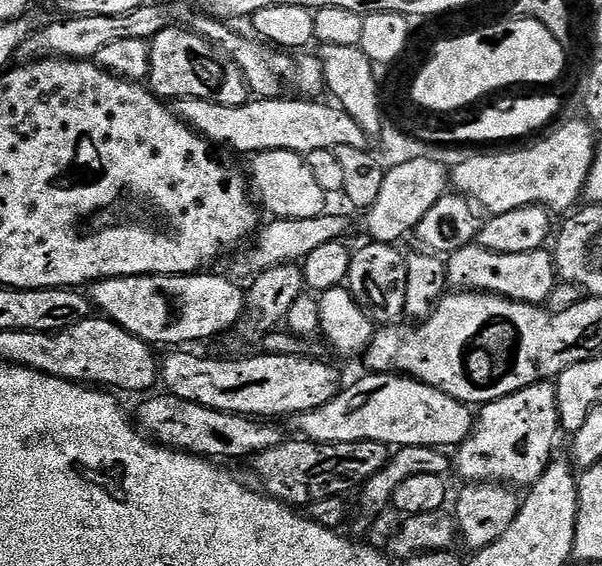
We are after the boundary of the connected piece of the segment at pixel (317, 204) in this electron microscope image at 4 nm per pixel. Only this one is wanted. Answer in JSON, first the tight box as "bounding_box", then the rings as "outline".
{"bounding_box":[248,151,327,219],"outline":[[[259,151],[251,159],[248,183],[263,212],[271,211],[275,219],[299,219],[316,217],[327,210],[327,193],[312,177],[312,169],[308,169],[303,156],[291,151]]]}

